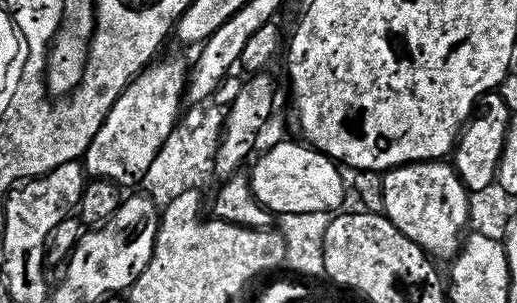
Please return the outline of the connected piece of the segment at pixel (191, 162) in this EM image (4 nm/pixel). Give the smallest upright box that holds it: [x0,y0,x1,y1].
[143,102,225,207]

